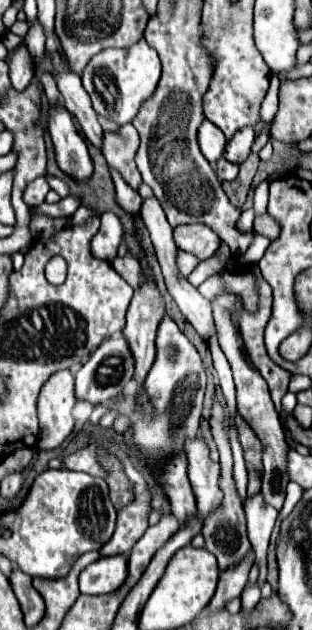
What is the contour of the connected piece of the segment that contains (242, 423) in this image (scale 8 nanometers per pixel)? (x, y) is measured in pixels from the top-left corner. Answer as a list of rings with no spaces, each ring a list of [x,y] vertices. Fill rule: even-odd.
[[[237,412],[233,418],[233,426],[239,436],[239,444],[243,448],[247,472],[249,472],[249,484],[247,484],[247,496],[255,496],[261,490],[261,462],[263,462],[263,446],[255,430],[249,426],[249,422]]]

